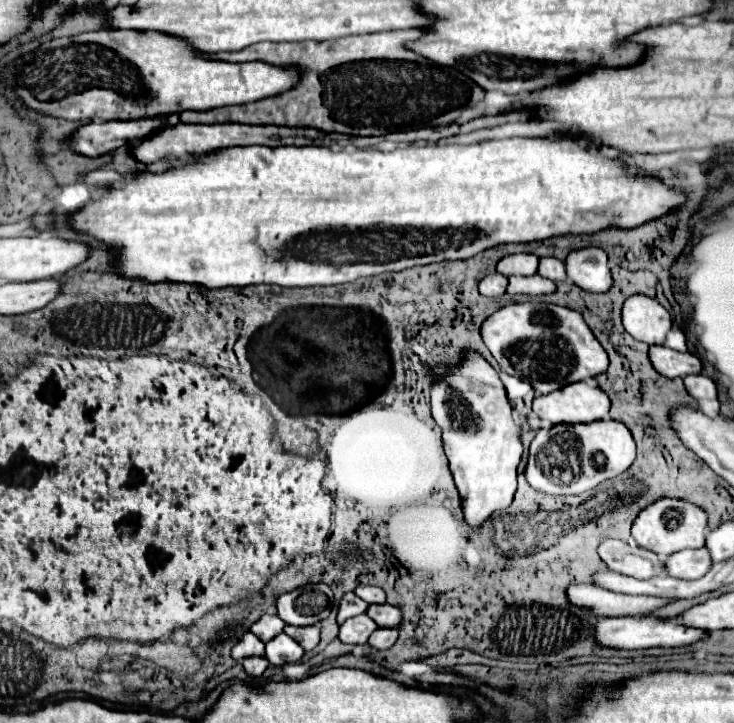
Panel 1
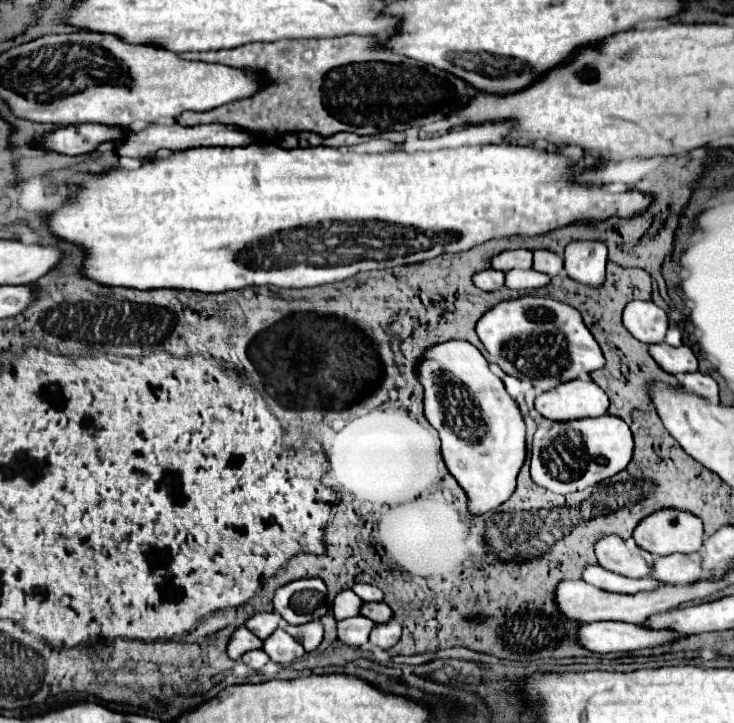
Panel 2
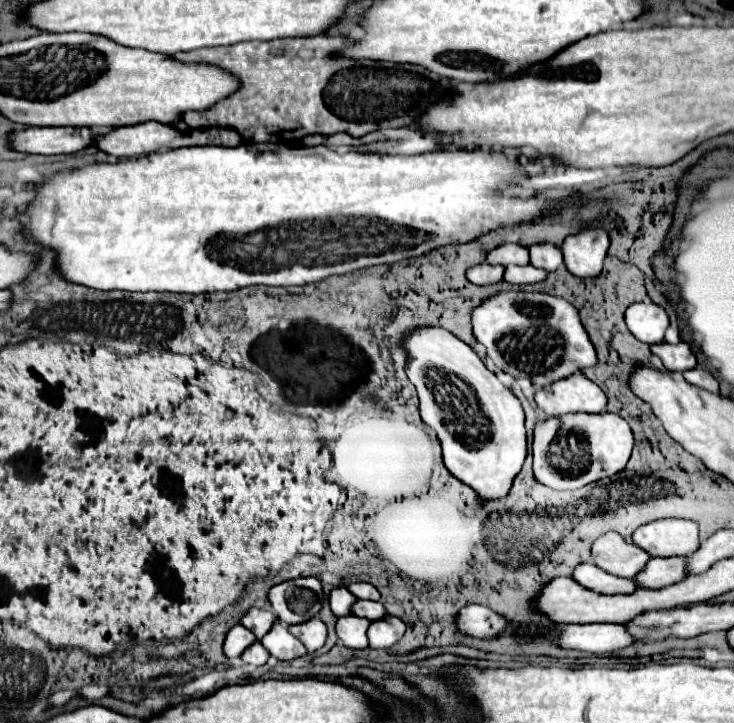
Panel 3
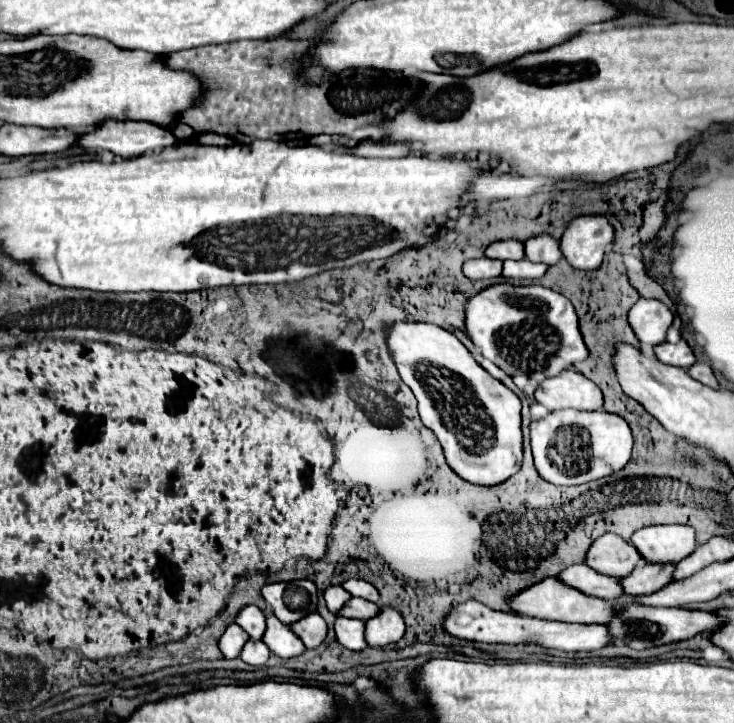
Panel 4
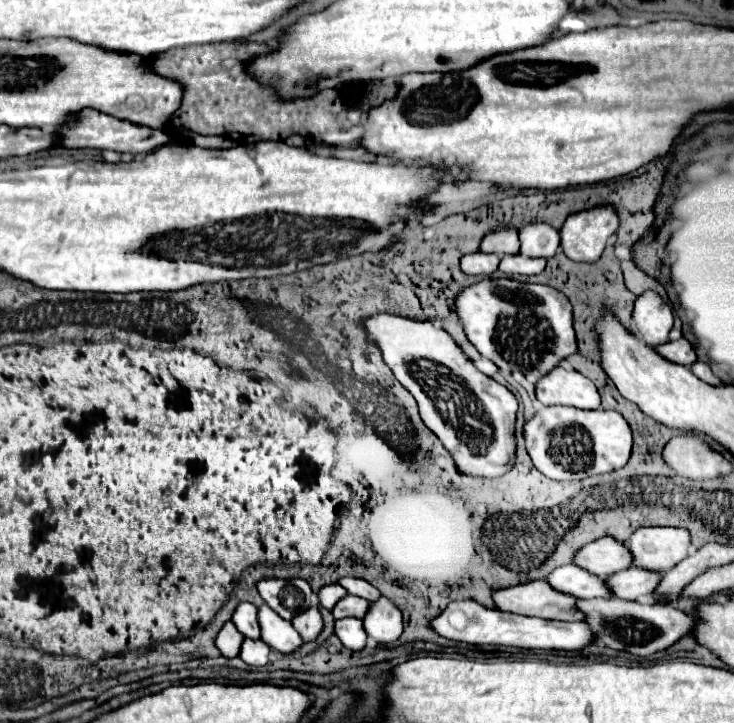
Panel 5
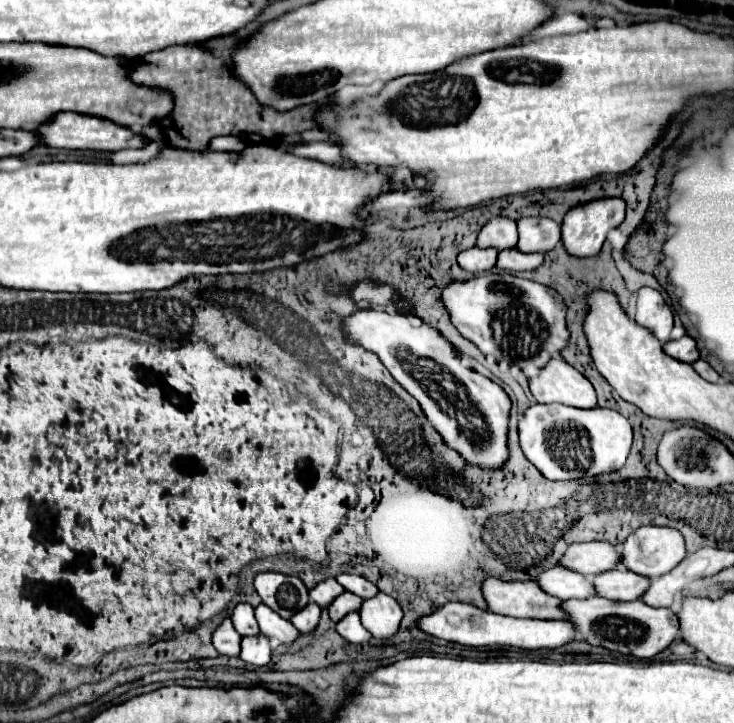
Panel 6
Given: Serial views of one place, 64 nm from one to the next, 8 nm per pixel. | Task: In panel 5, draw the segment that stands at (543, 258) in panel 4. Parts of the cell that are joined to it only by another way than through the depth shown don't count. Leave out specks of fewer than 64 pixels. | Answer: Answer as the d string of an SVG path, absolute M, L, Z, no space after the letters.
M526 224L518 230L520 234L520 254L532 258L554 256L560 246L560 232L550 224Z

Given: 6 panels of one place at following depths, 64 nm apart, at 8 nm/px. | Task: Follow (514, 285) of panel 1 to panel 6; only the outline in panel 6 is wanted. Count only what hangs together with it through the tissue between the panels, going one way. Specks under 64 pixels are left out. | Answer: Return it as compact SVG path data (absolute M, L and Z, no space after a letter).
M506 248L502 252L498 252L498 262L496 262L496 268L500 270L512 270L512 272L518 272L518 270L532 270L532 268L538 268L542 264L544 256L540 252L520 252L518 248Z

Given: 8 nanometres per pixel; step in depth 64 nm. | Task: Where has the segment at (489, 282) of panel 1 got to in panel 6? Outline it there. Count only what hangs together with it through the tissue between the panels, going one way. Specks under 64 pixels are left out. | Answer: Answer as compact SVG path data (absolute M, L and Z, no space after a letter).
M472 246L468 250L462 250L458 254L458 264L468 270L468 272L484 272L484 270L490 270L494 268L496 264L496 256L498 256L498 250L496 248L478 248L478 246Z

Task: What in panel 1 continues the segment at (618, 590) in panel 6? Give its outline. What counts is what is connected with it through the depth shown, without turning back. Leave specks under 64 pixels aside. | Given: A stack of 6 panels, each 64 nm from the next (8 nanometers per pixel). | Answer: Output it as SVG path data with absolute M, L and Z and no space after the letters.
M682 550L666 558L664 562L664 572L672 578L680 580L696 580L708 572L712 562L708 560L708 550Z

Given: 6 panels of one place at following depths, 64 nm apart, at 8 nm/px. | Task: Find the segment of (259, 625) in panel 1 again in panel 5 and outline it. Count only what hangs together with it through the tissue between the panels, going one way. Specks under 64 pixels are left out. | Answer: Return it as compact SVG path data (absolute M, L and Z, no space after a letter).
M242 602L238 604L234 616L232 616L232 622L236 624L236 628L246 636L246 638L260 638L260 626L258 626L258 620L256 620L256 612L258 608L250 602Z

